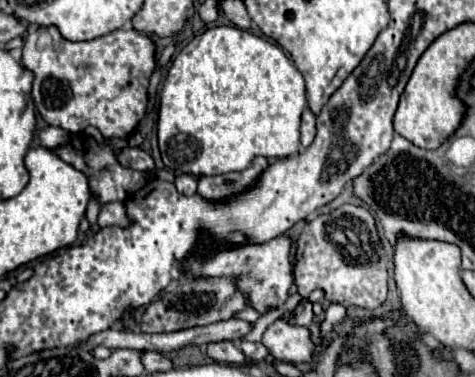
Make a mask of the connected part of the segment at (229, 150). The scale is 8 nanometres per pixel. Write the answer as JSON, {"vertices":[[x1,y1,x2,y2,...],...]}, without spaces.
{"vertices":[[236,26,208,28,180,50,164,78,158,108,158,146,162,162,174,172,216,176,246,170,256,156,292,156,300,146,300,114,304,108,304,78,282,48]]}

